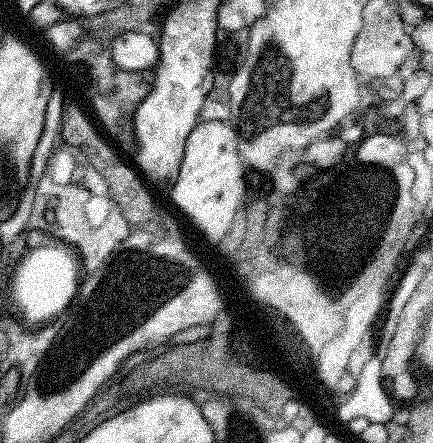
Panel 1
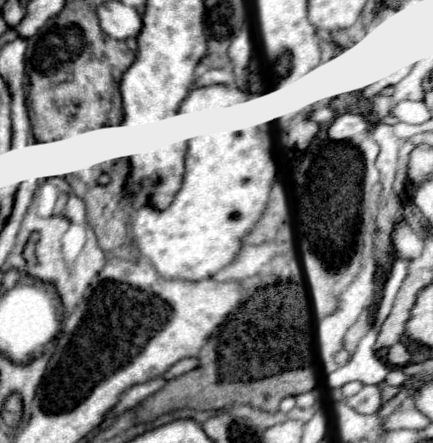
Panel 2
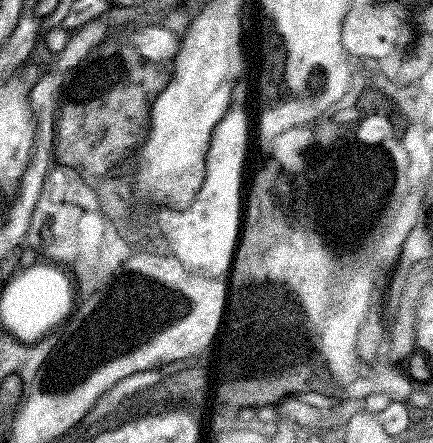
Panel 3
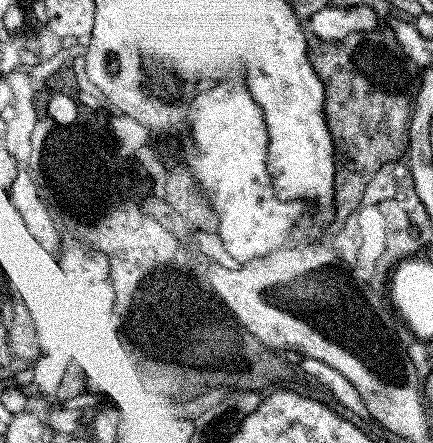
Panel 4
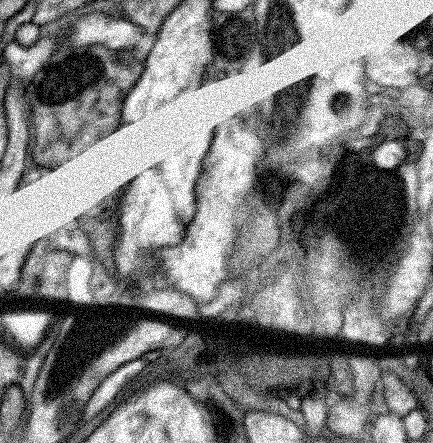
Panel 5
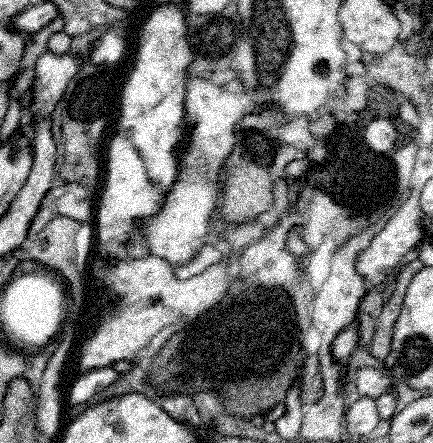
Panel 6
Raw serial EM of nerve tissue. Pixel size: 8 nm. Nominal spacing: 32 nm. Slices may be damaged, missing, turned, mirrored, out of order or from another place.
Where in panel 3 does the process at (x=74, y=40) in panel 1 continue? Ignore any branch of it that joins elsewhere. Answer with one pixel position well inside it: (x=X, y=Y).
(x=93, y=35)

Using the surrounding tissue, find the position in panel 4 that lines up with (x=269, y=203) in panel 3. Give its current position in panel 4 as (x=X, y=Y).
(x=154, y=191)

